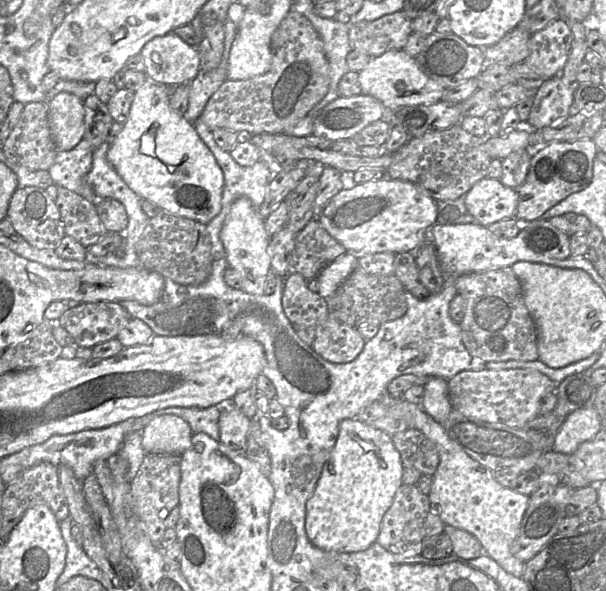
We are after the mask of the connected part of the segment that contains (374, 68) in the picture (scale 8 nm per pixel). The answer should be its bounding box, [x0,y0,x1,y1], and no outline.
[359,49,444,110]

